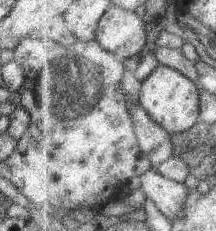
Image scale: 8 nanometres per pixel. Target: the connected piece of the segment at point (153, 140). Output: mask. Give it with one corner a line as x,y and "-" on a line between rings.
130,102
129,104
137,122
137,131
142,148
153,160
154,165
157,167
176,156
173,134
157,120
154,120
150,116
149,110
144,108
141,102
138,105
132,105

